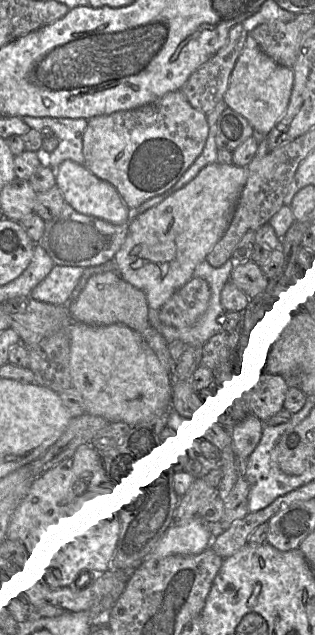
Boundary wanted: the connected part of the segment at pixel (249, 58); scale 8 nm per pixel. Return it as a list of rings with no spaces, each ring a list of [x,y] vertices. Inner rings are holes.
[[[248,34],[230,75],[223,101],[228,108],[242,115],[255,131],[267,136],[287,111],[294,81],[294,69],[272,60],[260,49],[251,34]]]

